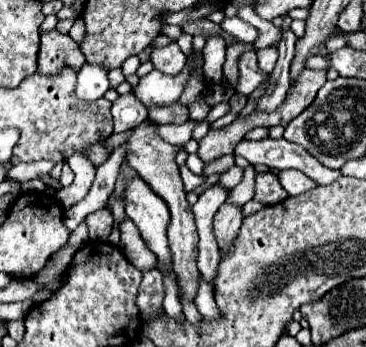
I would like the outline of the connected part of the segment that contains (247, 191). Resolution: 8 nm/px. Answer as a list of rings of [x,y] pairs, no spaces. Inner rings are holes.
[[[247,166],[241,184],[237,184],[237,188],[231,190],[226,203],[245,204],[245,202],[249,202],[253,198],[253,180],[255,180],[255,168],[253,166]]]

